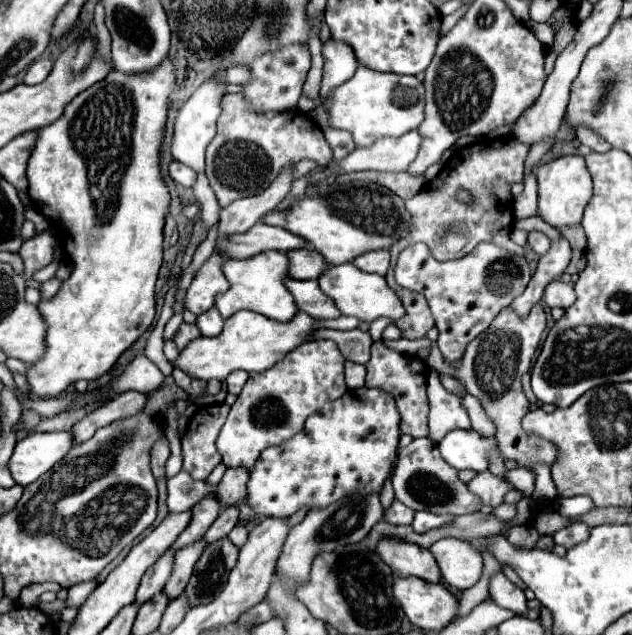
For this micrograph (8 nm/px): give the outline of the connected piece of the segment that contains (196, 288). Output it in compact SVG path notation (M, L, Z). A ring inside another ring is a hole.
M213 250L211 258L197 270L189 290L187 290L187 308L193 314L203 314L209 308L213 308L215 304L215 296L221 292L229 290L229 282L223 276L223 262L225 262L225 254L221 254L221 250Z

